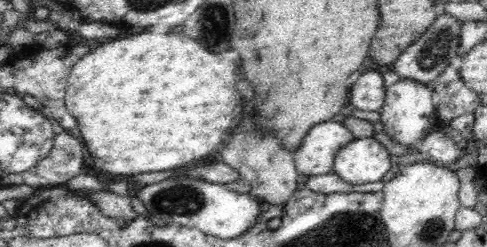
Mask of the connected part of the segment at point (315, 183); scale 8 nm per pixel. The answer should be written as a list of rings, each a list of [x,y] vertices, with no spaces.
[[[334,172],[328,175],[311,175],[306,183],[307,189],[314,193],[321,193],[324,195],[345,194],[345,193],[360,193],[362,192],[379,192],[384,188],[383,181],[379,183],[371,183],[368,185],[352,185],[343,181]]]

